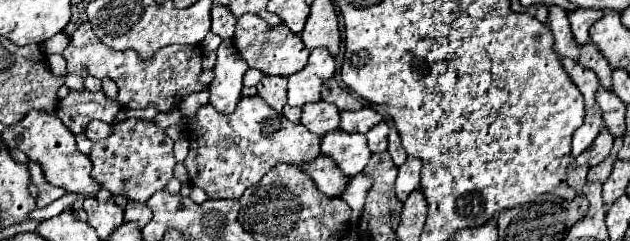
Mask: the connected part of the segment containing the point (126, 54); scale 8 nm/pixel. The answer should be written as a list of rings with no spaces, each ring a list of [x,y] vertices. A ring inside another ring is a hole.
[[[85,21],[79,25],[79,29],[71,35],[69,47],[63,51],[63,57],[67,61],[67,71],[79,73],[81,67],[87,67],[89,73],[97,79],[113,79],[119,87],[119,99],[121,107],[125,109],[139,109],[147,105],[157,105],[159,111],[171,111],[179,107],[179,101],[195,91],[205,89],[205,85],[199,85],[197,75],[201,73],[201,47],[199,45],[167,45],[151,59],[143,59],[137,51],[115,51],[107,45],[103,45],[91,31],[89,23]]]

